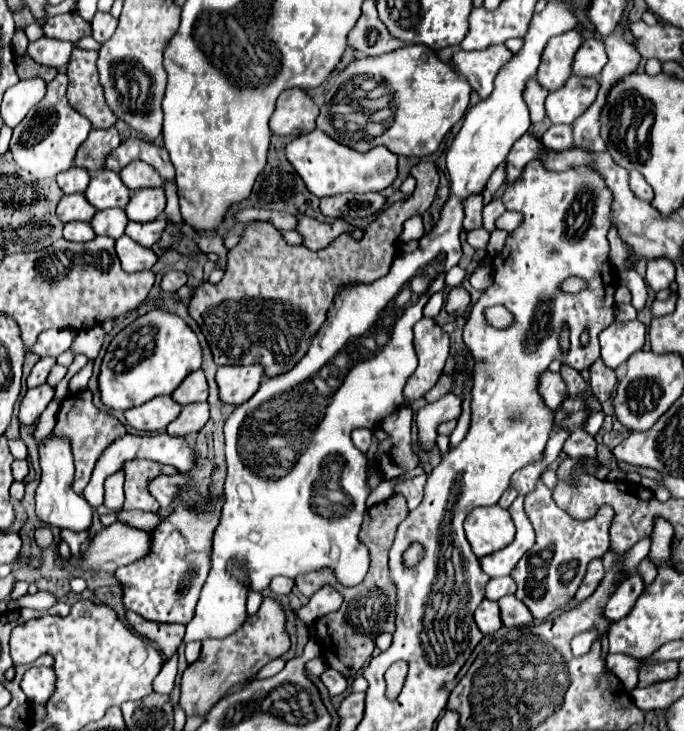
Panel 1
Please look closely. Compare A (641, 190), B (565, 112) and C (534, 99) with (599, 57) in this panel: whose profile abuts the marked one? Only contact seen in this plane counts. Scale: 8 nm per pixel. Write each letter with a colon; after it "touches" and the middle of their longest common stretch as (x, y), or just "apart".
A: apart
B: touches (584, 76)
C: apart

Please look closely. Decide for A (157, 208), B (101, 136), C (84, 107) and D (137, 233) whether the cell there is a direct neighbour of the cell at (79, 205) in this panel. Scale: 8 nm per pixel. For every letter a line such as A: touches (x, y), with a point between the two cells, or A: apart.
A: apart
B: apart
C: apart
D: apart

